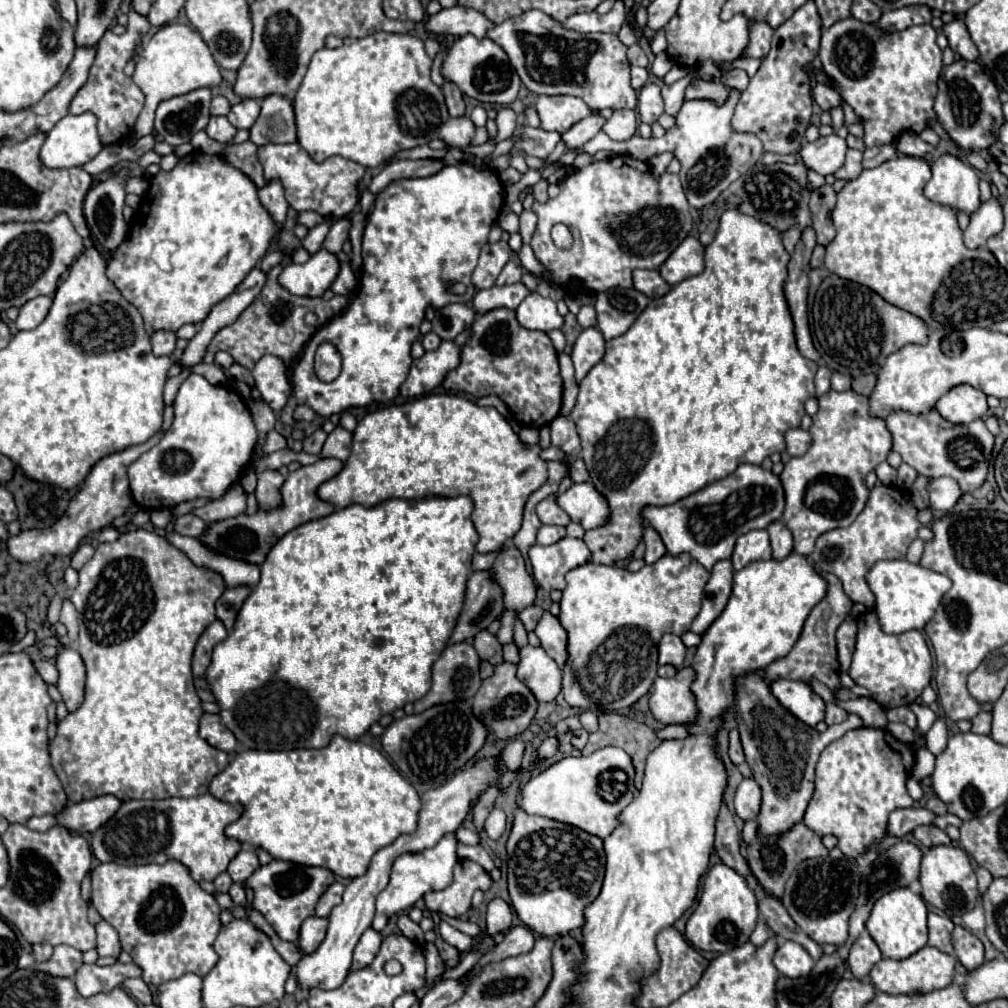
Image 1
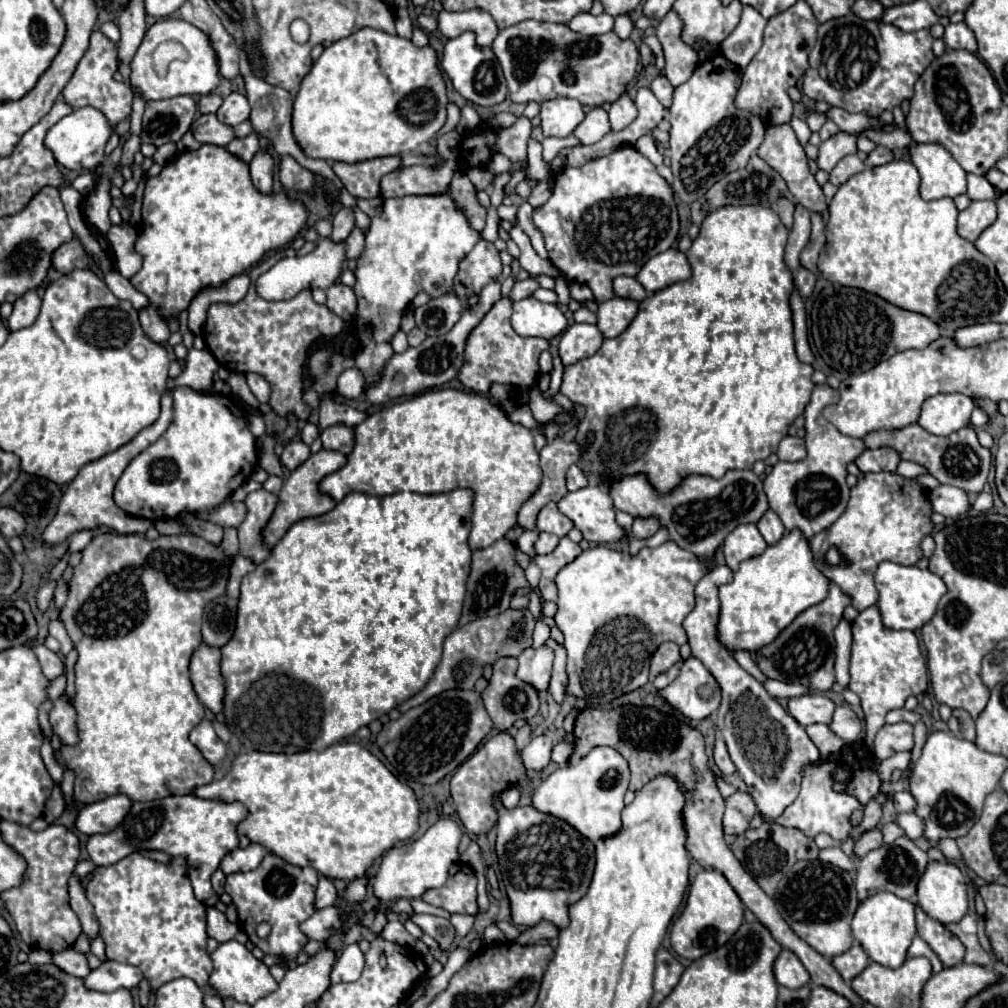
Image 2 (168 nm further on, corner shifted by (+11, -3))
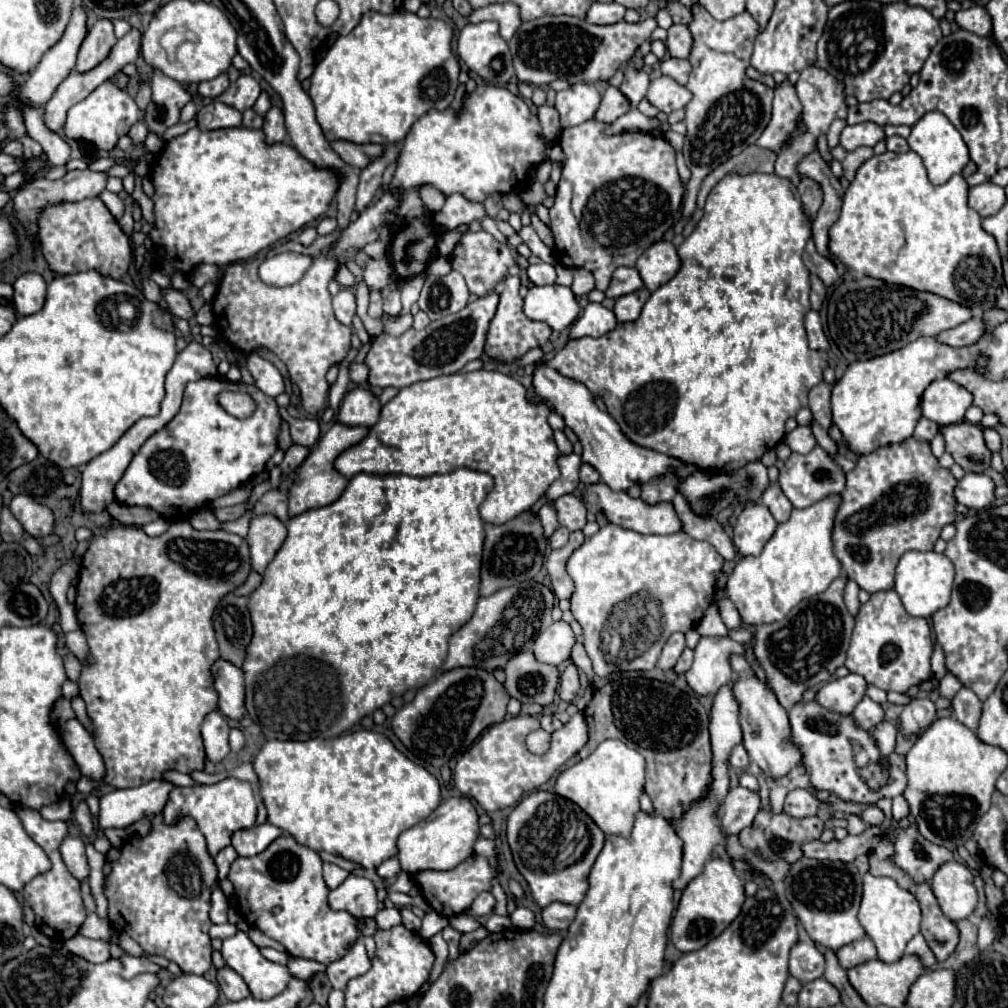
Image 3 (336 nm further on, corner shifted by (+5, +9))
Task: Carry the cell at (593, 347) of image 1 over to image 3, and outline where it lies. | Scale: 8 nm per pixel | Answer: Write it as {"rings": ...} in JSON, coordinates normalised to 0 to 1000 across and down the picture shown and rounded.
{"rings":[[[583,301],[565,326],[565,334],[597,334],[613,322],[611,313],[597,301]]]}

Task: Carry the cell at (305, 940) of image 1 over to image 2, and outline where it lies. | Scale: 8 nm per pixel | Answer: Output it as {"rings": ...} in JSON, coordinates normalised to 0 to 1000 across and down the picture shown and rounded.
{"rings":[[[329,898],[329,900],[323,900],[323,902],[315,902],[310,910],[306,910],[300,918],[298,918],[298,924],[310,932],[310,934],[321,934],[329,928],[329,924],[335,920],[337,916],[337,910],[335,910],[335,902]]]}

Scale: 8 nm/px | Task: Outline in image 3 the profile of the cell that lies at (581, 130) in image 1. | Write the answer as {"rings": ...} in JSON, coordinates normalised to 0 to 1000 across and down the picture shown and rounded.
{"rings":[[[603,86],[601,92],[597,94],[597,102],[591,110],[591,118],[597,122],[609,122],[613,116],[617,116],[619,112],[623,112],[625,100],[617,94],[617,90],[613,86]]]}

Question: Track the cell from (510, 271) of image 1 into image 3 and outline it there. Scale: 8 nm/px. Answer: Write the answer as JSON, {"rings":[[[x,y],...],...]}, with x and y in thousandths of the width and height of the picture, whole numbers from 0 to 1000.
{"rings":[[[486,291],[482,295],[474,295],[472,299],[464,301],[458,309],[450,313],[429,318],[419,328],[405,326],[395,334],[389,334],[385,330],[375,332],[361,354],[361,360],[365,362],[365,380],[369,384],[379,384],[379,386],[387,382],[399,386],[415,378],[456,368],[462,360],[480,352],[480,340],[486,316],[492,311],[492,303],[494,303],[494,293]]]}

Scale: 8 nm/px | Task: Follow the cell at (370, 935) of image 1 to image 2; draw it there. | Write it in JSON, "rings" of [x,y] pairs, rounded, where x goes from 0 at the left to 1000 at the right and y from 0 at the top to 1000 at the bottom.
{"rings":[[[349,936],[349,938],[343,938],[339,941],[339,945],[335,947],[327,971],[329,971],[329,975],[353,973],[357,969],[359,961],[361,961],[361,945],[357,943],[355,936]]]}

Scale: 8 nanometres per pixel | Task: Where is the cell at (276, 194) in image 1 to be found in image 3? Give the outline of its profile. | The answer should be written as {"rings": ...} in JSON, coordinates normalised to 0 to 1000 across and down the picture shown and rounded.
{"rings":[[[268,106],[266,112],[262,114],[262,126],[260,130],[264,132],[266,142],[278,142],[284,136],[284,126],[282,126],[282,114],[278,106]]]}

